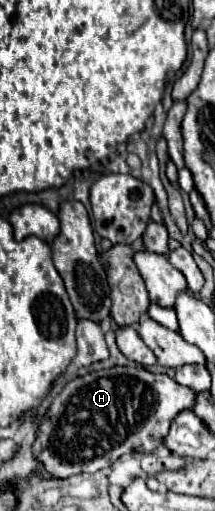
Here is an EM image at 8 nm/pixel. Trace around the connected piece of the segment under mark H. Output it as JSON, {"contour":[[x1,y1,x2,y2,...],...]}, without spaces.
{"contour":[[115,366,109,370,89,372,71,380,63,392,53,400,45,418,49,418,49,438,41,442,41,430,37,434,37,442,33,446,35,458,39,462,39,472,55,478,67,478,79,472,97,472,101,468,109,468,119,456,129,452,153,452,163,438,167,436,167,428,171,420,183,412,193,410,195,392,191,388,177,384,167,374,153,374,143,366]]}

